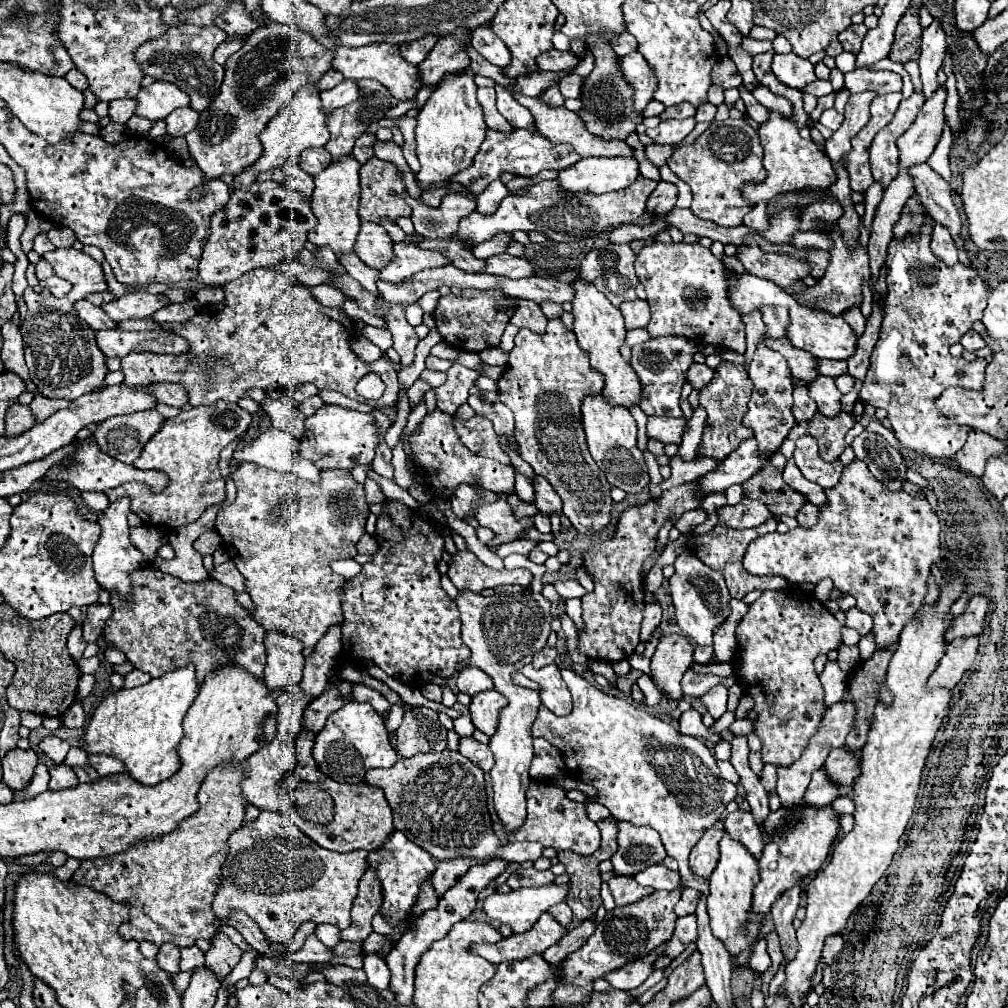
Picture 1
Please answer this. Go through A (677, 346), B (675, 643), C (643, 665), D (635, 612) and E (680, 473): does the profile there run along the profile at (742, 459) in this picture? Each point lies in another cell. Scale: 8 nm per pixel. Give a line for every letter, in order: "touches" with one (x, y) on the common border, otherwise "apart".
A: apart
B: apart
C: apart
D: touches (700, 488)
E: touches (710, 472)

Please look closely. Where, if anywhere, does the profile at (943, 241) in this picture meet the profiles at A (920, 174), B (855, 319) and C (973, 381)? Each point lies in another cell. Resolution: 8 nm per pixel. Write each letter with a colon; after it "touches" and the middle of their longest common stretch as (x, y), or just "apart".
A: touches (949, 232)
B: apart
C: touches (935, 253)

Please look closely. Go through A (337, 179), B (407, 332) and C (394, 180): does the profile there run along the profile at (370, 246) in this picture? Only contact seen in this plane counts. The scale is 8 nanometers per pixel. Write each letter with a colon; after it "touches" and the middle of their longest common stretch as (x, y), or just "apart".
A: touches (356, 237)
B: apart
C: touches (373, 222)

